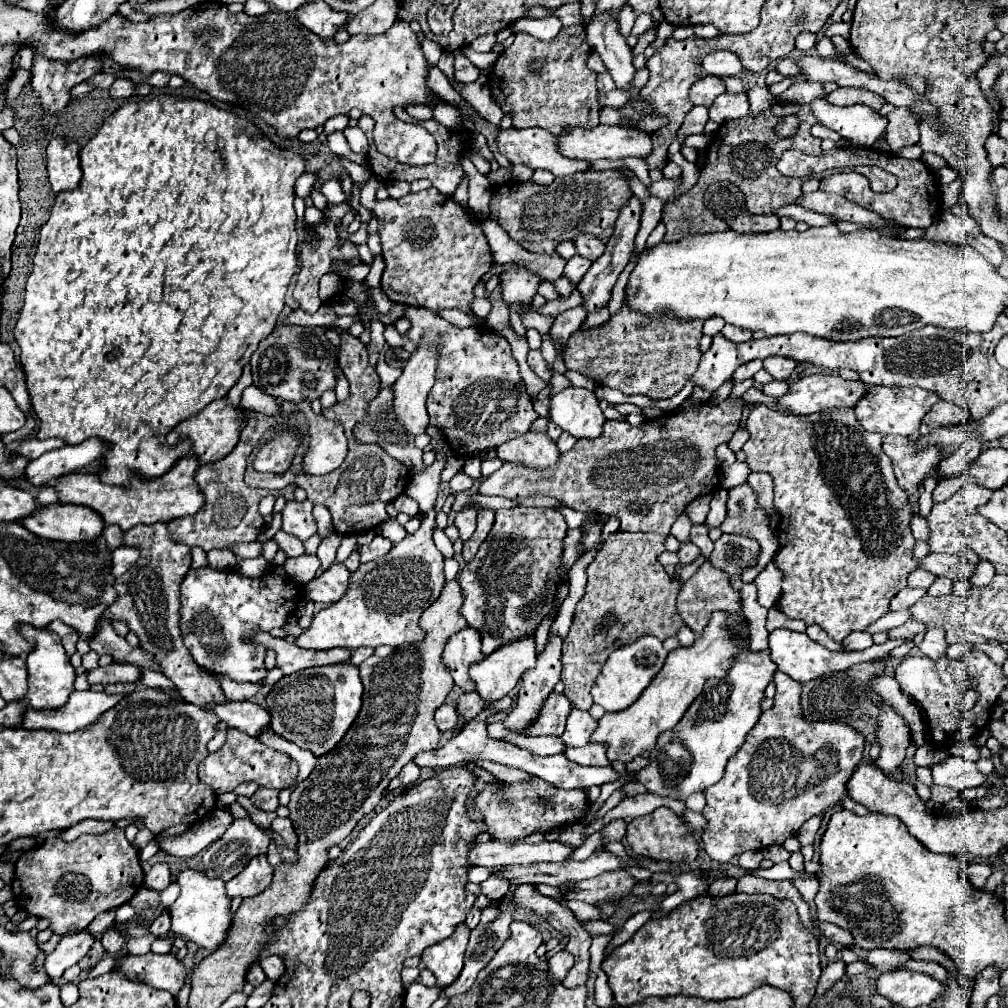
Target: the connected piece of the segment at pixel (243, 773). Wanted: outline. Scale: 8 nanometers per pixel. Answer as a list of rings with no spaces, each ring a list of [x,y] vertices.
[[[234,728],[228,730],[226,744],[216,754],[206,756],[198,770],[200,782],[210,786],[216,794],[232,792],[242,782],[256,782],[258,786],[278,788],[278,790],[292,788],[296,774],[298,774],[298,766],[294,760],[290,760],[290,756],[276,752],[266,744],[262,744],[260,740],[252,740],[252,736],[244,736],[244,732],[236,732]]]

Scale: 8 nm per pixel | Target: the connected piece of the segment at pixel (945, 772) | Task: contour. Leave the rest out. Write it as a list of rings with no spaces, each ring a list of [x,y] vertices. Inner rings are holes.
[[[948,756],[946,760],[934,764],[932,776],[934,776],[934,784],[950,786],[956,788],[958,792],[966,788],[984,786],[986,782],[986,776],[978,770],[978,766],[974,762],[964,760],[962,756]]]

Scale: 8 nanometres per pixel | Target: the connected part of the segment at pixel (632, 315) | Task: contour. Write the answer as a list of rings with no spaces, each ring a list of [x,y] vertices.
[[[626,302],[598,328],[576,330],[564,350],[564,364],[592,378],[598,386],[618,388],[626,396],[644,394],[652,400],[664,400],[682,390],[700,362],[698,340],[702,320],[680,320],[676,316],[644,316]]]

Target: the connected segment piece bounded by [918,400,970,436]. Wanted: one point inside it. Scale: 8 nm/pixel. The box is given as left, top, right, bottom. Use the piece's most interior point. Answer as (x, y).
(946, 413)

